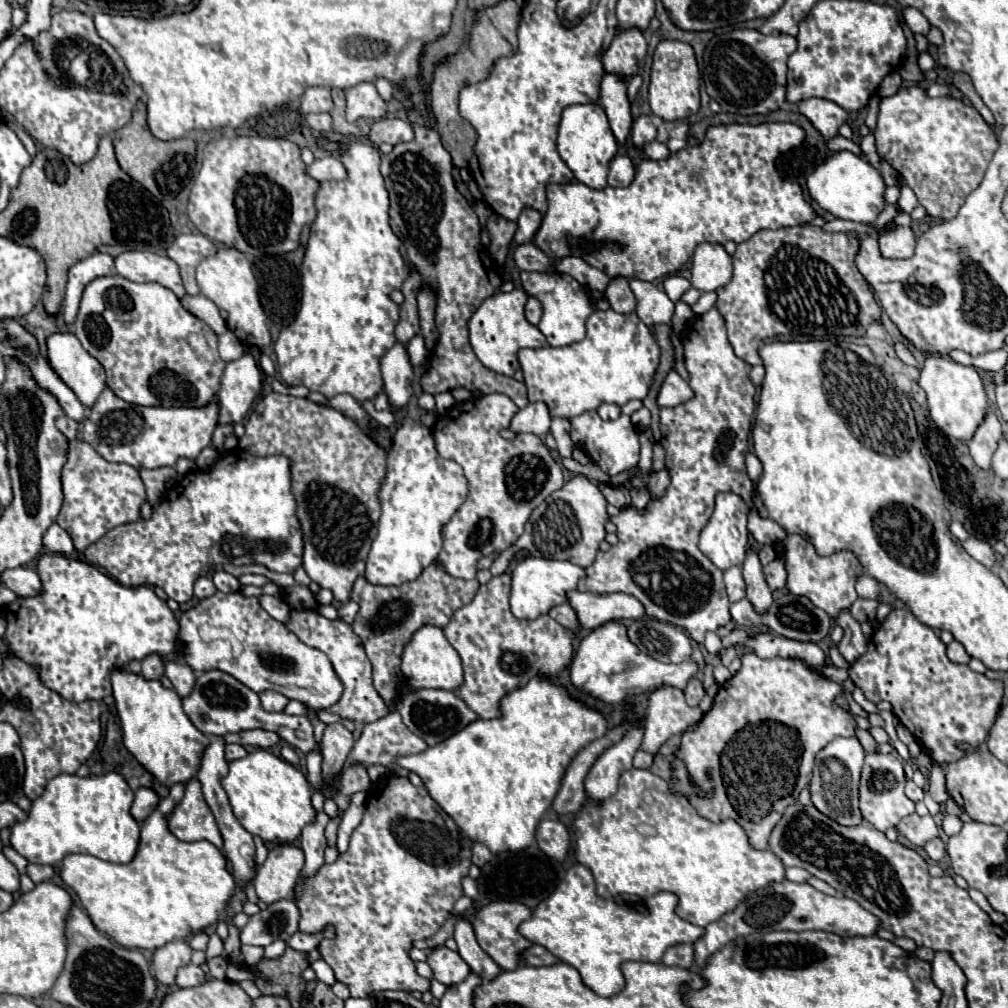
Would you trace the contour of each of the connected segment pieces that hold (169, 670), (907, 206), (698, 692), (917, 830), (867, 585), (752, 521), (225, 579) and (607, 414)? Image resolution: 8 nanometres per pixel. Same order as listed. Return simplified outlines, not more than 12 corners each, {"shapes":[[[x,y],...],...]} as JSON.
{"shapes":[[[166,660],[164,676],[180,696],[188,696],[194,670],[178,660]],[[902,186],[898,206],[912,212],[918,206],[914,192]],[[692,678],[684,690],[686,702],[698,706],[704,698],[704,686]],[[910,814],[898,830],[914,848],[940,836],[932,816]],[[872,576],[856,580],[858,596],[880,600],[880,582]],[[748,512],[748,532],[758,544],[774,544],[786,532],[770,518]],[[216,570],[212,582],[226,594],[240,590],[238,578]],[[600,404],[596,412],[602,420],[620,416],[618,404]]]}

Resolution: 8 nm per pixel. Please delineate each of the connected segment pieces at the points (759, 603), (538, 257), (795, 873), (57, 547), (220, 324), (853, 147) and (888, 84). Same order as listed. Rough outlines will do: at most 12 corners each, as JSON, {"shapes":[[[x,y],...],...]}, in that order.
{"shapes":[[[752,548],[742,566],[746,598],[758,614],[774,600]],[[516,244],[520,270],[548,270],[552,258],[534,244]],[[803,868],[785,869],[785,878],[803,883],[811,874]],[[56,522],[44,534],[44,546],[56,554],[74,550],[72,538]],[[184,296],[188,312],[216,334],[228,330],[218,308],[206,296]],[[834,136],[828,142],[830,152],[848,150],[862,154],[854,140],[844,136]],[[892,72],[882,80],[878,94],[892,96],[902,84],[900,74]]]}

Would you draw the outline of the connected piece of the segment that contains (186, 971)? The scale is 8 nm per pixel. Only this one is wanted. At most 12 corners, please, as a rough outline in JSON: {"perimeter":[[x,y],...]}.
{"perimeter":[[186,964],[176,972],[176,986],[188,988],[204,982],[200,966]]}

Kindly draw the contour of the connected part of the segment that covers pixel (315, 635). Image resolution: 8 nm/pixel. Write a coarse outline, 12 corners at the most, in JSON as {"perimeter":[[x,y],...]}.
{"perimeter":[[290,608],[286,628],[322,650],[344,686],[328,708],[370,724],[388,714],[350,624]]}

